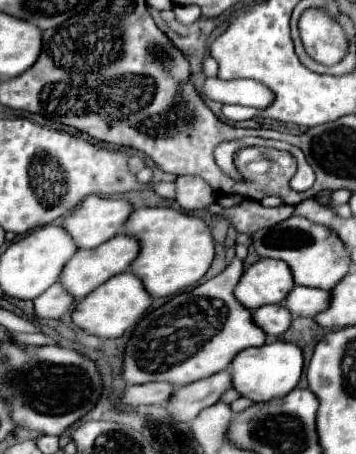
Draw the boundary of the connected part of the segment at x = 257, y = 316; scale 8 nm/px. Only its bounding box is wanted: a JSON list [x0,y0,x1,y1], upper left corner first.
[252,305,292,335]

